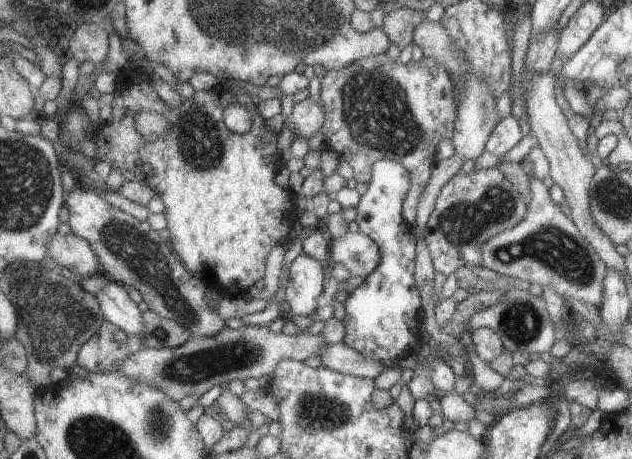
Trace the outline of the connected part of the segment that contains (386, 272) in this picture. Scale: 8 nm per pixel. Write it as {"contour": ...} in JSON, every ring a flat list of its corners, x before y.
{"contour":[[379,158,370,167,367,189,356,205,354,221,358,231,367,234,376,243,380,260,361,284,347,293,342,303,344,334,340,342,376,362,411,356,423,340,421,296,414,282,416,237,412,234,412,226,406,224,400,214,409,188,407,169,394,160]]}

